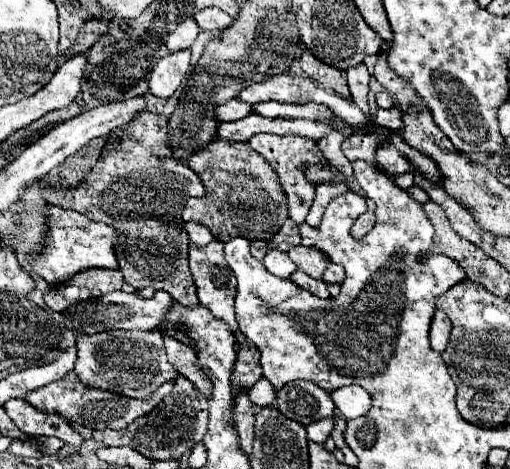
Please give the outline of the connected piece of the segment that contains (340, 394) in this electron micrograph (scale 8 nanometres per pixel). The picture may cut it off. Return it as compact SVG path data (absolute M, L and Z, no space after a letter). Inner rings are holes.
M357 384L337 388L335 392L331 392L331 398L335 402L335 408L349 420L361 418L371 410L371 396Z

